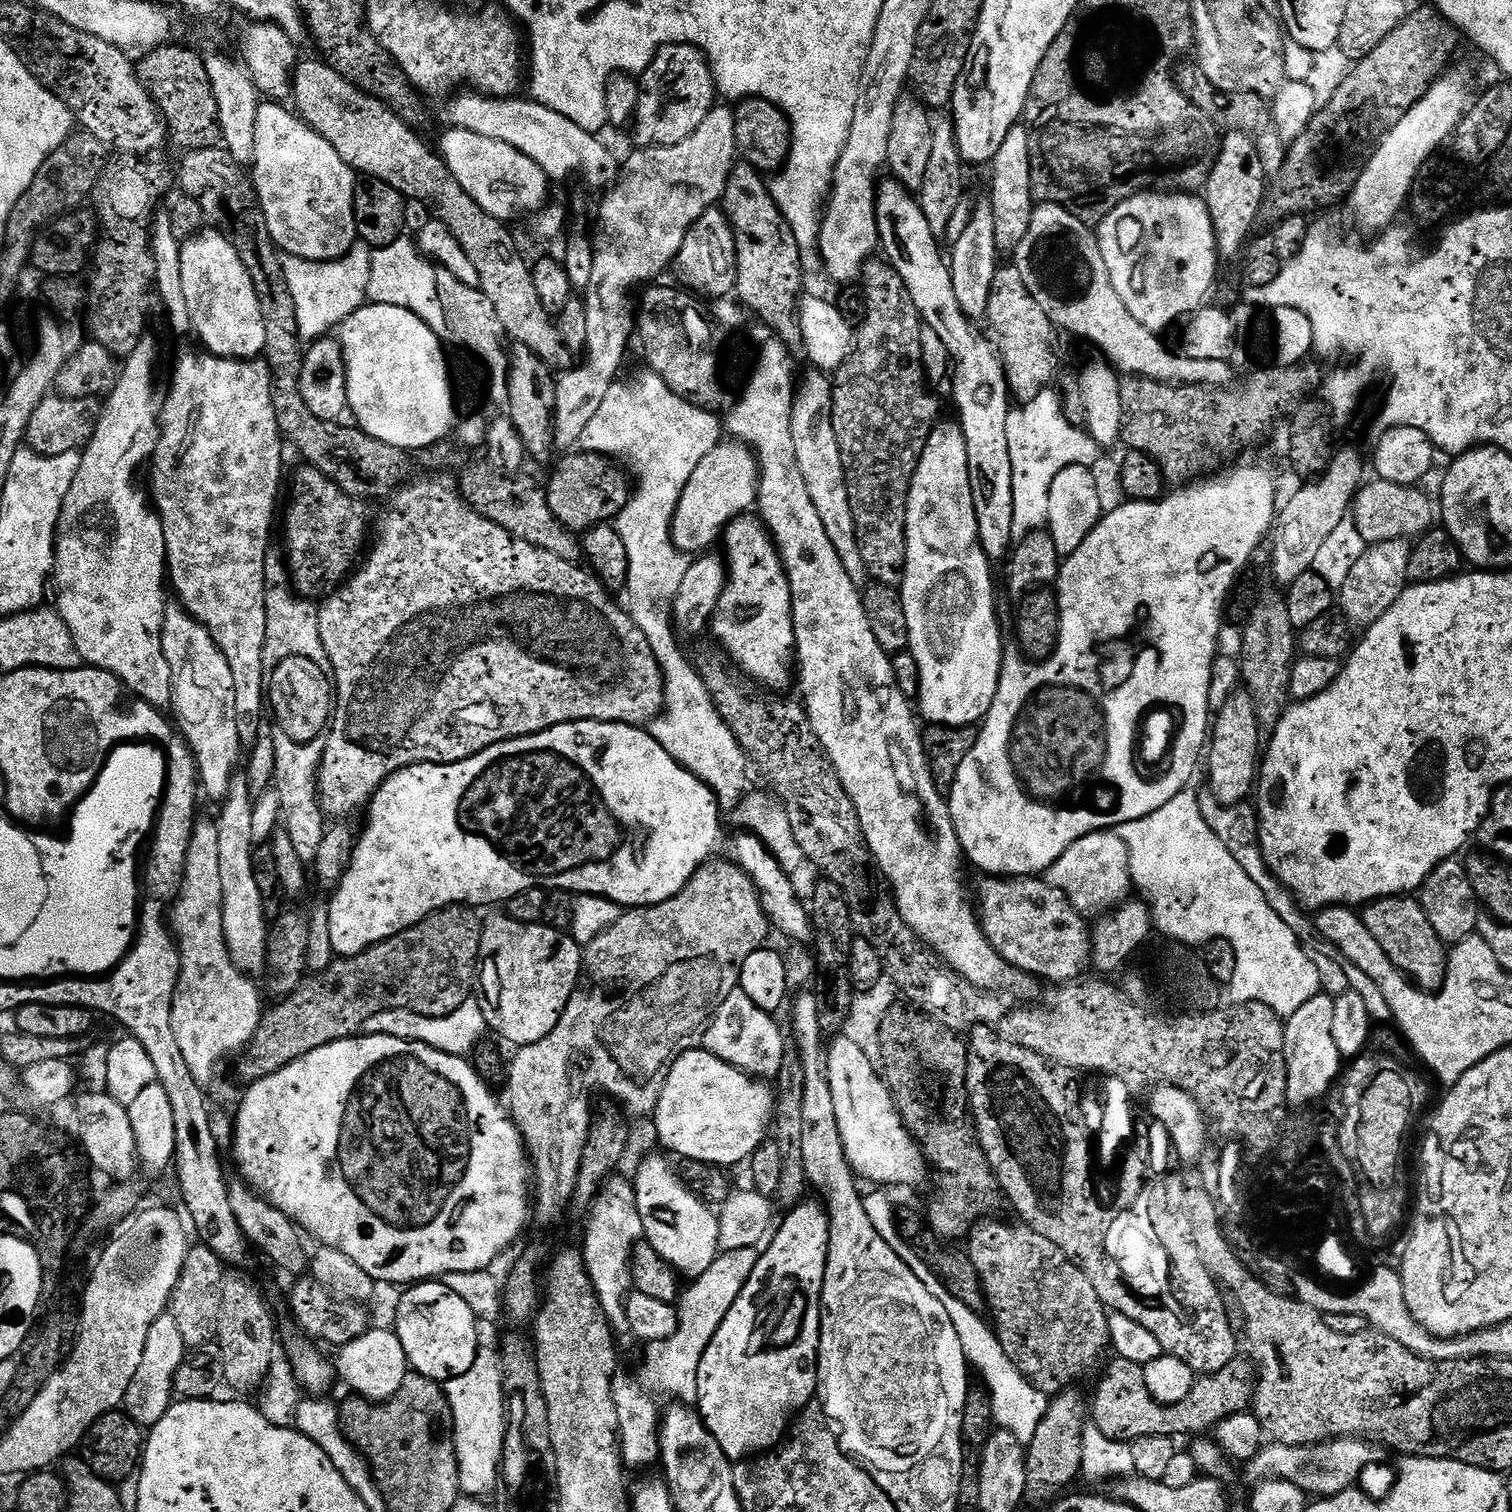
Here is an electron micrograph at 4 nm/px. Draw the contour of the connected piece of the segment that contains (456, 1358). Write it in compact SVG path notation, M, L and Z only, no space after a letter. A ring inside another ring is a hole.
M439 1279L417 1282L403 1289L394 1331L398 1342L404 1344L411 1371L433 1378L466 1374L468 1368L475 1365L476 1327L478 1321L474 1310L470 1310L454 1290L444 1287Z

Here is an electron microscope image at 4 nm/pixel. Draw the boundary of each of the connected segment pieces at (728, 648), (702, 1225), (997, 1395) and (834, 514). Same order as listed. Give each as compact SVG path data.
M752 514L737 516L728 523L722 537L723 544L728 582L712 616L710 632L716 635L715 643L747 679L761 689L783 693L780 691L794 680L796 635L792 595L784 563L780 561L780 551L776 549L764 521Z
M667 1155L664 1156L648 1156L641 1162L634 1175L636 1205L642 1214L647 1243L652 1244L658 1255L681 1277L695 1278L710 1270L721 1251L718 1216L693 1194L678 1168L667 1160Z
M878 1190L864 1198L864 1205L866 1214L870 1214L870 1222L874 1222L874 1230L878 1230L878 1234L882 1234L882 1238L895 1250L898 1258L902 1258L902 1262L906 1262L906 1266L910 1266L910 1270L914 1270L918 1282L922 1282L922 1286L926 1286L926 1290L930 1290L930 1294L934 1294L934 1298L938 1298L938 1302L942 1302L942 1306L946 1306L946 1314L950 1314L950 1322L954 1322L954 1330L958 1330L958 1342L962 1342L962 1350L969 1365L975 1371L977 1368L984 1375L983 1383L989 1389L996 1390L1000 1384L1000 1392L998 1390L992 1392L992 1403L999 1406L999 1415L1001 1412L1006 1419L1012 1420L1011 1431L1017 1434L1023 1433L1024 1424L1025 1429L1035 1428L1038 1422L1042 1422L1042 1418L1046 1414L1050 1403L1049 1397L1039 1392L1018 1370L1018 1366L1014 1366L1014 1362L1010 1362L1010 1358L1006 1358L1006 1350L1002 1350L993 1325L981 1313L970 1310L970 1306L962 1306L962 1302L958 1302L958 1298L954 1298L954 1294L950 1294L950 1290L946 1290L946 1286L942 1286L940 1279L924 1265L924 1259L916 1253L915 1247L900 1235L897 1217L892 1217L894 1205L891 1195L887 1191Z
M812 370L801 382L800 389L795 389L792 402L792 437L794 454L798 454L798 467L802 469L802 478L806 478L806 490L810 490L810 499L818 510L818 518L822 518L822 526L826 526L826 534L830 537L830 542L834 542L834 550L838 550L838 558L842 558L846 574L850 574L850 578L858 586L867 585L870 577L862 562L862 550L858 550L842 454L838 450L838 438L832 425L832 380L819 370Z

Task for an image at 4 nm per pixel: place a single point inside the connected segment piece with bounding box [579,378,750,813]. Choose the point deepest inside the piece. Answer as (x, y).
(644, 423)

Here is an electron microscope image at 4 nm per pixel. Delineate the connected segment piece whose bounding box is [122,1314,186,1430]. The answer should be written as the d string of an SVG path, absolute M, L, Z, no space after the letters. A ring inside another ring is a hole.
M170 1314L159 1316L154 1326L150 1326L150 1334L146 1334L146 1350L142 1354L142 1363L134 1373L134 1382L130 1382L122 1405L123 1411L127 1412L128 1417L140 1425L141 1429L151 1430L162 1418L162 1414L166 1414L166 1410L172 1407L175 1374L178 1373L185 1357L182 1333L178 1331L174 1318Z

